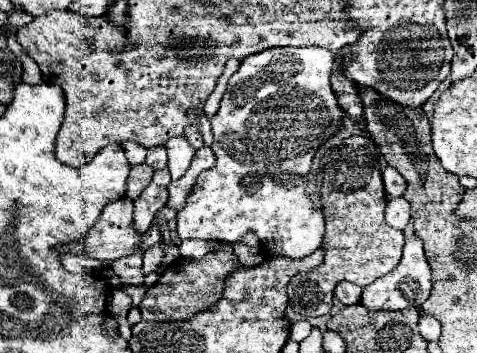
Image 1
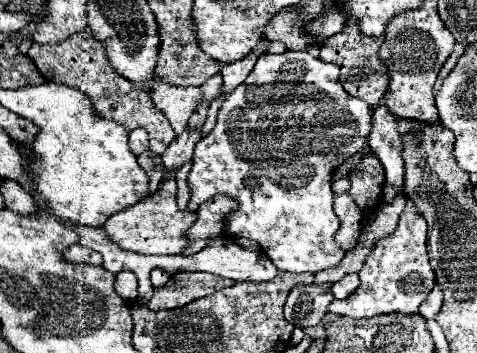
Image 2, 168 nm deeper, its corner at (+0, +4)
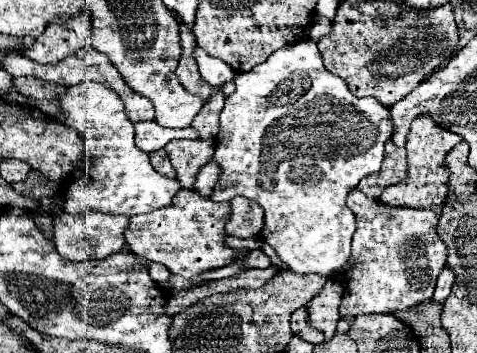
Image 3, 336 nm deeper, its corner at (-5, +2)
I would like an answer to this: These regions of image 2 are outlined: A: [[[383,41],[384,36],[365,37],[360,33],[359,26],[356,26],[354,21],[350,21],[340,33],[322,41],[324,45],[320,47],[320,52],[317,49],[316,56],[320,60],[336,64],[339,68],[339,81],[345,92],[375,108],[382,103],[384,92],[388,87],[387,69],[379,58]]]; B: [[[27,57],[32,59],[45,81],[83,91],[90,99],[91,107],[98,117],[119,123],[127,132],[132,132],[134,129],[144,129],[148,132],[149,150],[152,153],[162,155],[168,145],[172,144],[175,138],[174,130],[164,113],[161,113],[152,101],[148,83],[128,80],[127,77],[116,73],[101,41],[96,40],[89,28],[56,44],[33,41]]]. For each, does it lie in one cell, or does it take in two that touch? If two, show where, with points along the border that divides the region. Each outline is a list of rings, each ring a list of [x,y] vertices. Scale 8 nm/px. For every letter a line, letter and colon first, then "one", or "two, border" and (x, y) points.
A: one
B: one

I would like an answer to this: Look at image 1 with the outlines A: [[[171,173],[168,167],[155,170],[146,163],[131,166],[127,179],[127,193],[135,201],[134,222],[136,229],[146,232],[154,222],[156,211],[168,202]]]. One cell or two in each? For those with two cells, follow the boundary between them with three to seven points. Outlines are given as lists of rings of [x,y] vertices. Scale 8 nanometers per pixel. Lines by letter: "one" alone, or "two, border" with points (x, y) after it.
A: two, border (155, 170), (149, 183), (135, 200)

